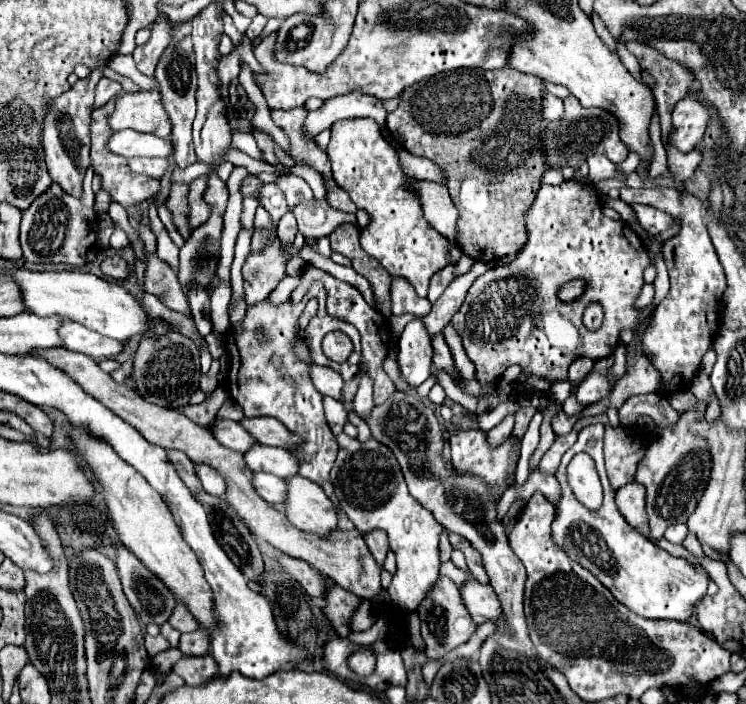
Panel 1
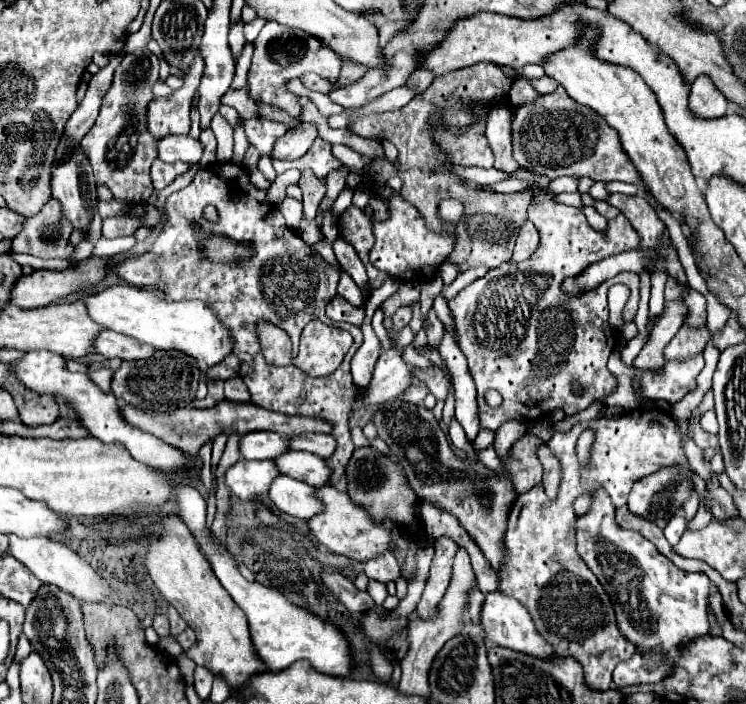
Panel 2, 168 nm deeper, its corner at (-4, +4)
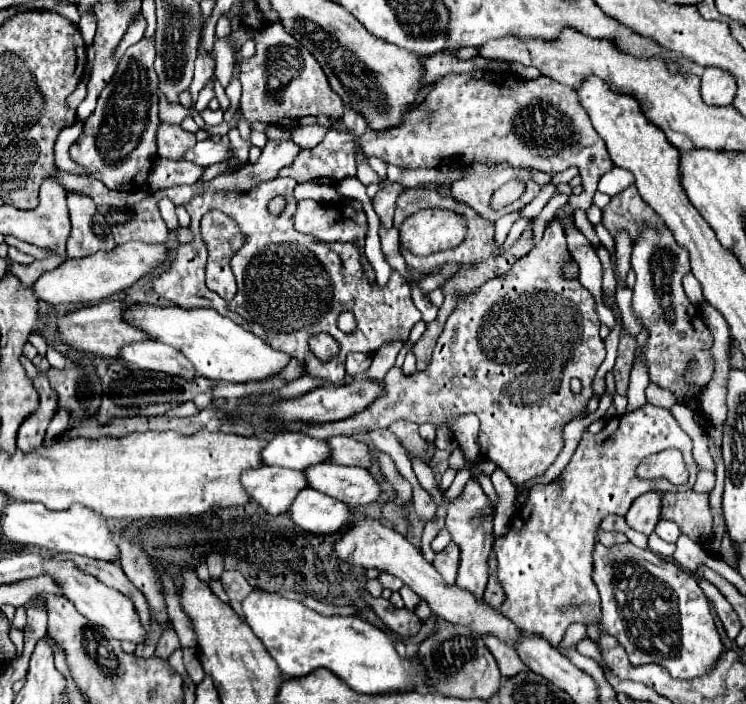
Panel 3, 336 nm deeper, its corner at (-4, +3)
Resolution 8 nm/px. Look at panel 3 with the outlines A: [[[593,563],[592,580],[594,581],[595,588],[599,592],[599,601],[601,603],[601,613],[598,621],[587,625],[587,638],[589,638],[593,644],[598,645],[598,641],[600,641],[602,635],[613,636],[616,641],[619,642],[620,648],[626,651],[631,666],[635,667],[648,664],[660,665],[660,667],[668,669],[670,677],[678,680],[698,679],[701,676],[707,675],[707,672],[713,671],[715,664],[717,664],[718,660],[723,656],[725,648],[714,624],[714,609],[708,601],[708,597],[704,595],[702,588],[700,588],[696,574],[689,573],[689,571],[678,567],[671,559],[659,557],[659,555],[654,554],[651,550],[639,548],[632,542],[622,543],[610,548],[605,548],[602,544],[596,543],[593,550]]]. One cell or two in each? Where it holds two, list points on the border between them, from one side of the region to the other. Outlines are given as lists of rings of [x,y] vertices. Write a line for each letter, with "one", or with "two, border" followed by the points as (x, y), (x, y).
A: one

